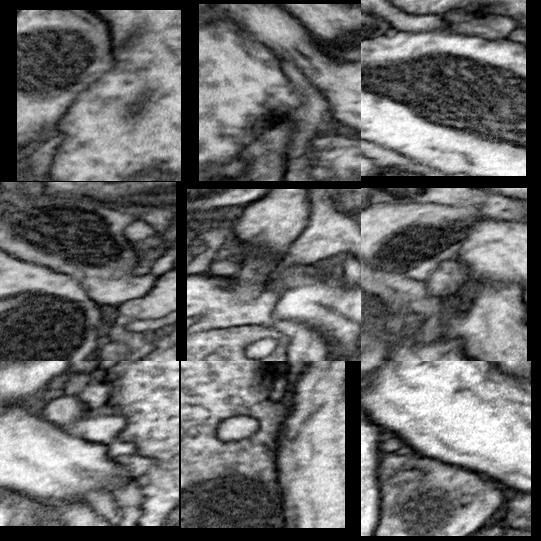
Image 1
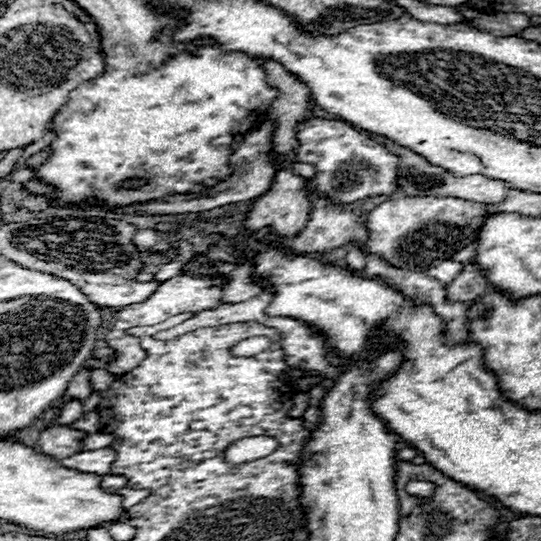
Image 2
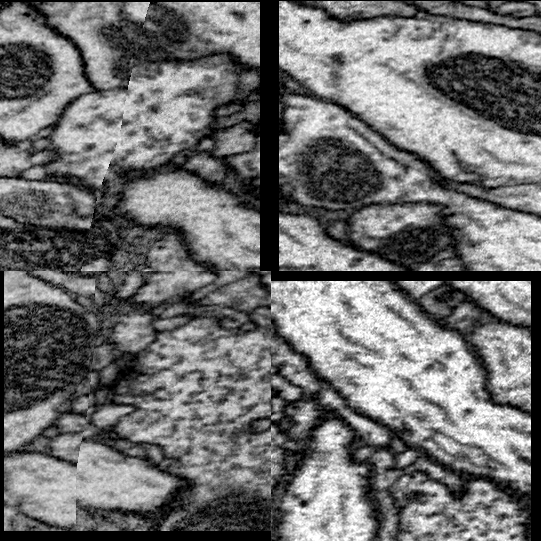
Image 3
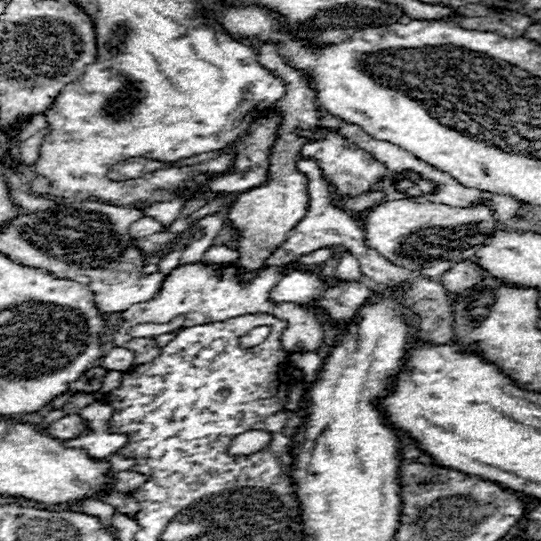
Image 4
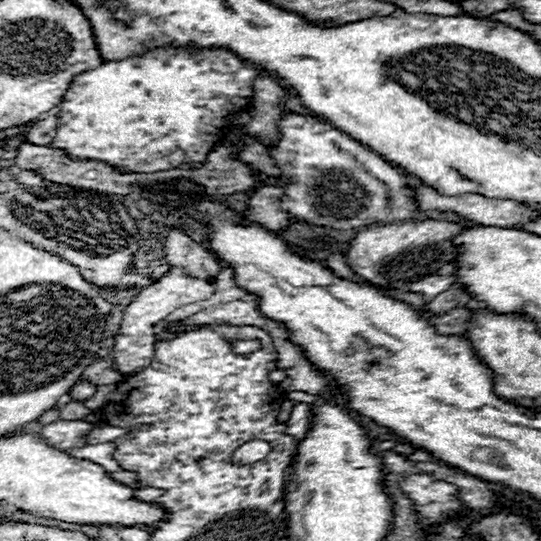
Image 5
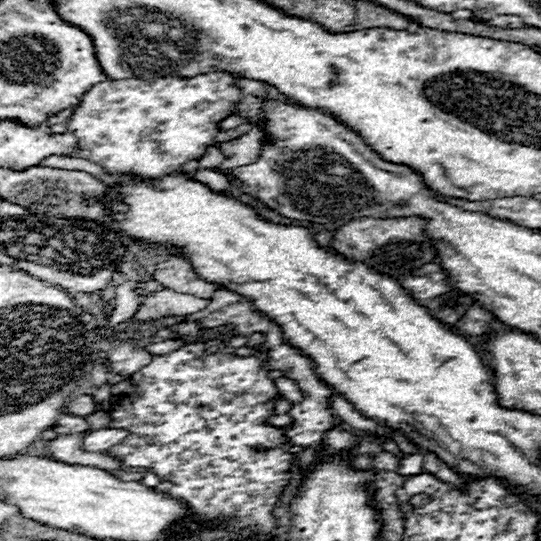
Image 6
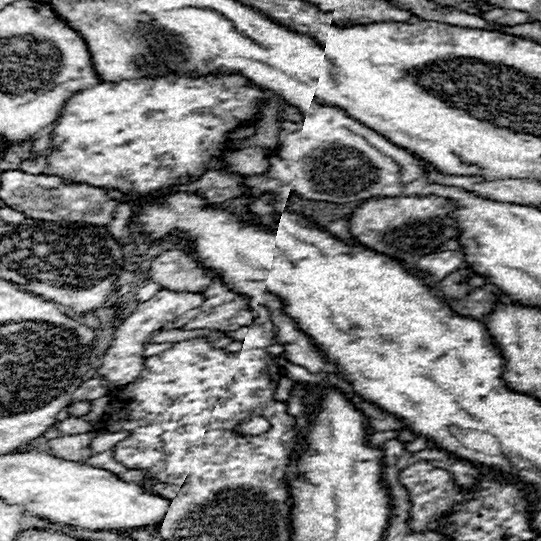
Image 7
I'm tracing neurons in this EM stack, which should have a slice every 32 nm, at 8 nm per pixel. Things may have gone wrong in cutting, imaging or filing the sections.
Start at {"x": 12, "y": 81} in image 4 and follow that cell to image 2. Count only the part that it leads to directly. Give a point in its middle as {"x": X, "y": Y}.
{"x": 31, "y": 58}

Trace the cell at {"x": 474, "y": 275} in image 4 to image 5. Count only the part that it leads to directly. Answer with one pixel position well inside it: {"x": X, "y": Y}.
{"x": 453, "y": 299}

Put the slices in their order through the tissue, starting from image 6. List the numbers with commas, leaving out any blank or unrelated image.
6, 3, 7, 5, 2, 1, 4

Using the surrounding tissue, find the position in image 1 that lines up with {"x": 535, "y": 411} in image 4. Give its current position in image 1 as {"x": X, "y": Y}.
{"x": 517, "y": 395}

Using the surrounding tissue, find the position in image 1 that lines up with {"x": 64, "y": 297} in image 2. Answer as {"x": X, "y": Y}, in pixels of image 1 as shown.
{"x": 62, "y": 294}

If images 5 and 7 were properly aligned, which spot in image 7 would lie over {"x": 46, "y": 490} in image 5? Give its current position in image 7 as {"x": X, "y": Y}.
{"x": 63, "y": 495}

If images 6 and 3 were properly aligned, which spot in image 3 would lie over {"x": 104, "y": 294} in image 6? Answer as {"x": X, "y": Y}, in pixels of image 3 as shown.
{"x": 110, "y": 271}

